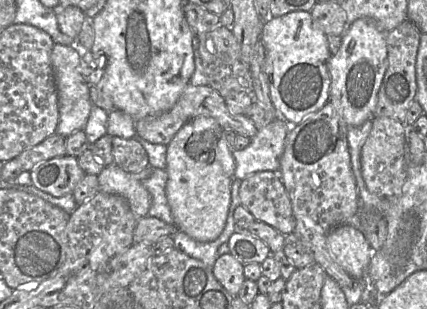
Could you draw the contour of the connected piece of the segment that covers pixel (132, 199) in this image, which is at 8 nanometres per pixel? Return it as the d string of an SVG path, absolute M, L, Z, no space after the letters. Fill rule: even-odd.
M112 164L105 166L97 177L99 191L124 197L137 221L148 216L151 195L142 181L134 178L132 173Z

